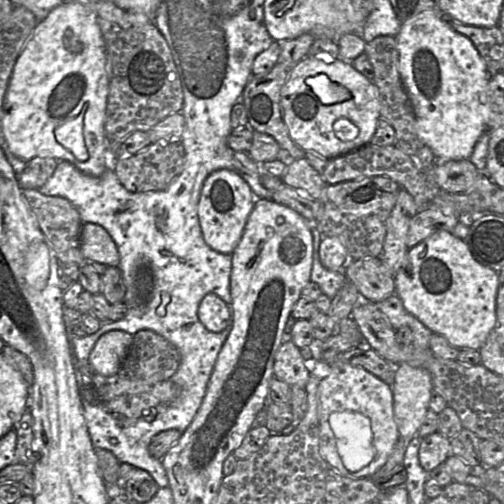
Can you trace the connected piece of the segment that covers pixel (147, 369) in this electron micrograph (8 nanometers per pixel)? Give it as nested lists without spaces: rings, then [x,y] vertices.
[[[140,330],[133,335],[132,345],[117,374],[146,384],[155,384],[169,380],[180,363],[181,356],[174,344],[152,330]]]

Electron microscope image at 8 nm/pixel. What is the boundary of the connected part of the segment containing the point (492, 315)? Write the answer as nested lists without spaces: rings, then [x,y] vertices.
[[[448,230],[437,231],[424,241],[420,242],[416,246],[409,249],[404,264],[401,266],[399,271],[394,276],[394,282],[395,282],[395,294],[400,297],[406,310],[409,311],[415,317],[417,317],[433,333],[442,335],[449,341],[451,345],[460,350],[470,349],[479,351],[481,347],[485,344],[489,334],[494,329],[497,323],[496,306],[497,306],[497,294],[499,289],[499,272],[477,261],[473,256],[468,244],[465,242],[465,240],[456,237],[453,234],[453,231],[448,231]]]

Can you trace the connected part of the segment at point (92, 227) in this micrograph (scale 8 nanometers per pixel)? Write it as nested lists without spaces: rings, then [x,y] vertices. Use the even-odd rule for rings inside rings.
[[[86,223],[82,227],[80,249],[88,263],[98,262],[118,267],[120,255],[110,234],[100,225]]]

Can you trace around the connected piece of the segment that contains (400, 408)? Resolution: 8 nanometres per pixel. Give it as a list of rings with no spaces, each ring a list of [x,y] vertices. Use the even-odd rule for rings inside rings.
[[[408,363],[398,365],[392,385],[394,416],[400,438],[410,442],[429,410],[434,392],[431,374]]]

